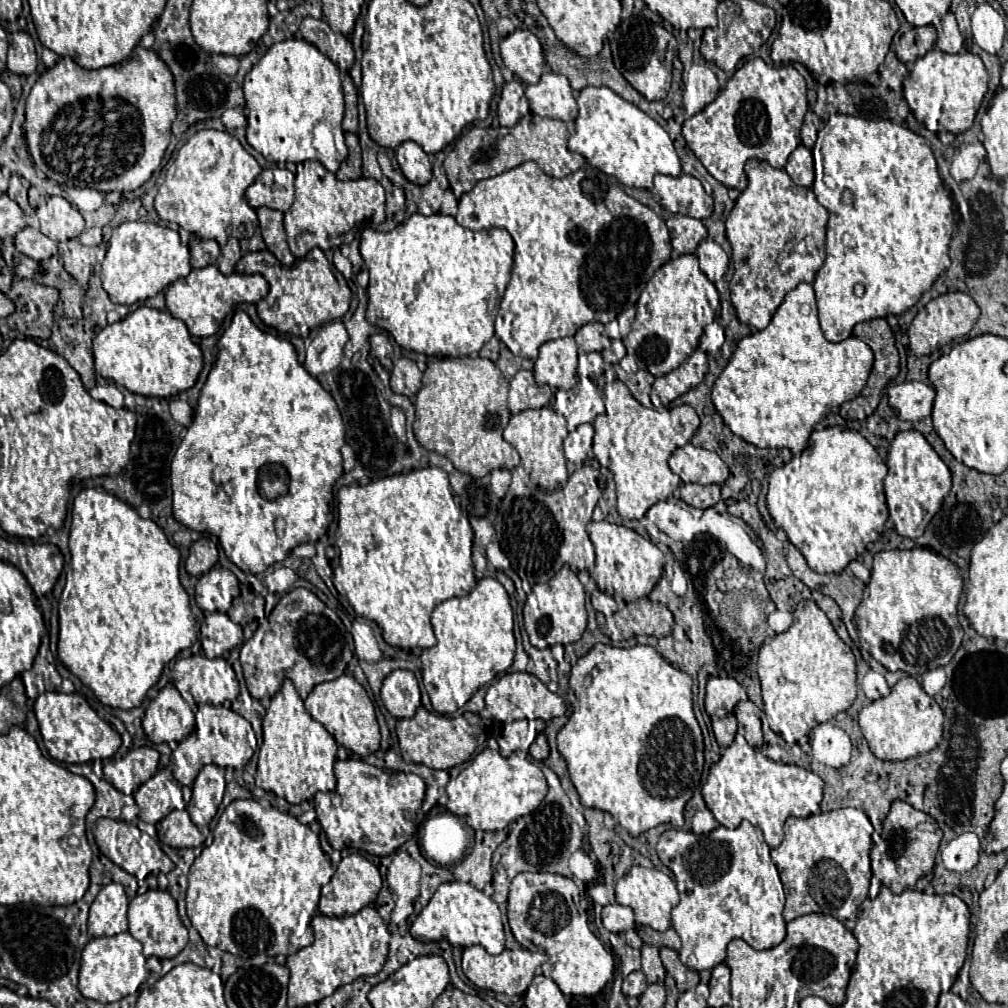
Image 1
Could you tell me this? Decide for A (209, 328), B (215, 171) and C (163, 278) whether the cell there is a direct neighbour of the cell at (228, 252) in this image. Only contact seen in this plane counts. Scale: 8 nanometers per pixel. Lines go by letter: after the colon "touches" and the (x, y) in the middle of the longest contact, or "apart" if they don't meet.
A: touches (222, 272)
B: touches (229, 238)
C: apart

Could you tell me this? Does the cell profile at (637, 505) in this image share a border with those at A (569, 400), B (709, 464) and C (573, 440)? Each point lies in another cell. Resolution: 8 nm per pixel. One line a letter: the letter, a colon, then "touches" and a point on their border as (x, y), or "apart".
A: touches (603, 412)
B: touches (670, 467)
C: touches (592, 438)

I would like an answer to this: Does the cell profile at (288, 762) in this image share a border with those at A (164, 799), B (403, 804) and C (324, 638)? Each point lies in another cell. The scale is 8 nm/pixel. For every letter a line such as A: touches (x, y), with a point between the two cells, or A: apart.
A: apart
B: touches (334, 787)
C: touches (294, 688)

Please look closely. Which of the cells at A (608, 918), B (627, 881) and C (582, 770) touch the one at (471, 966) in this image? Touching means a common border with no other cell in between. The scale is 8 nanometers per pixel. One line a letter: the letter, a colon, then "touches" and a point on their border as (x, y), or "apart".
A: apart
B: apart
C: apart

